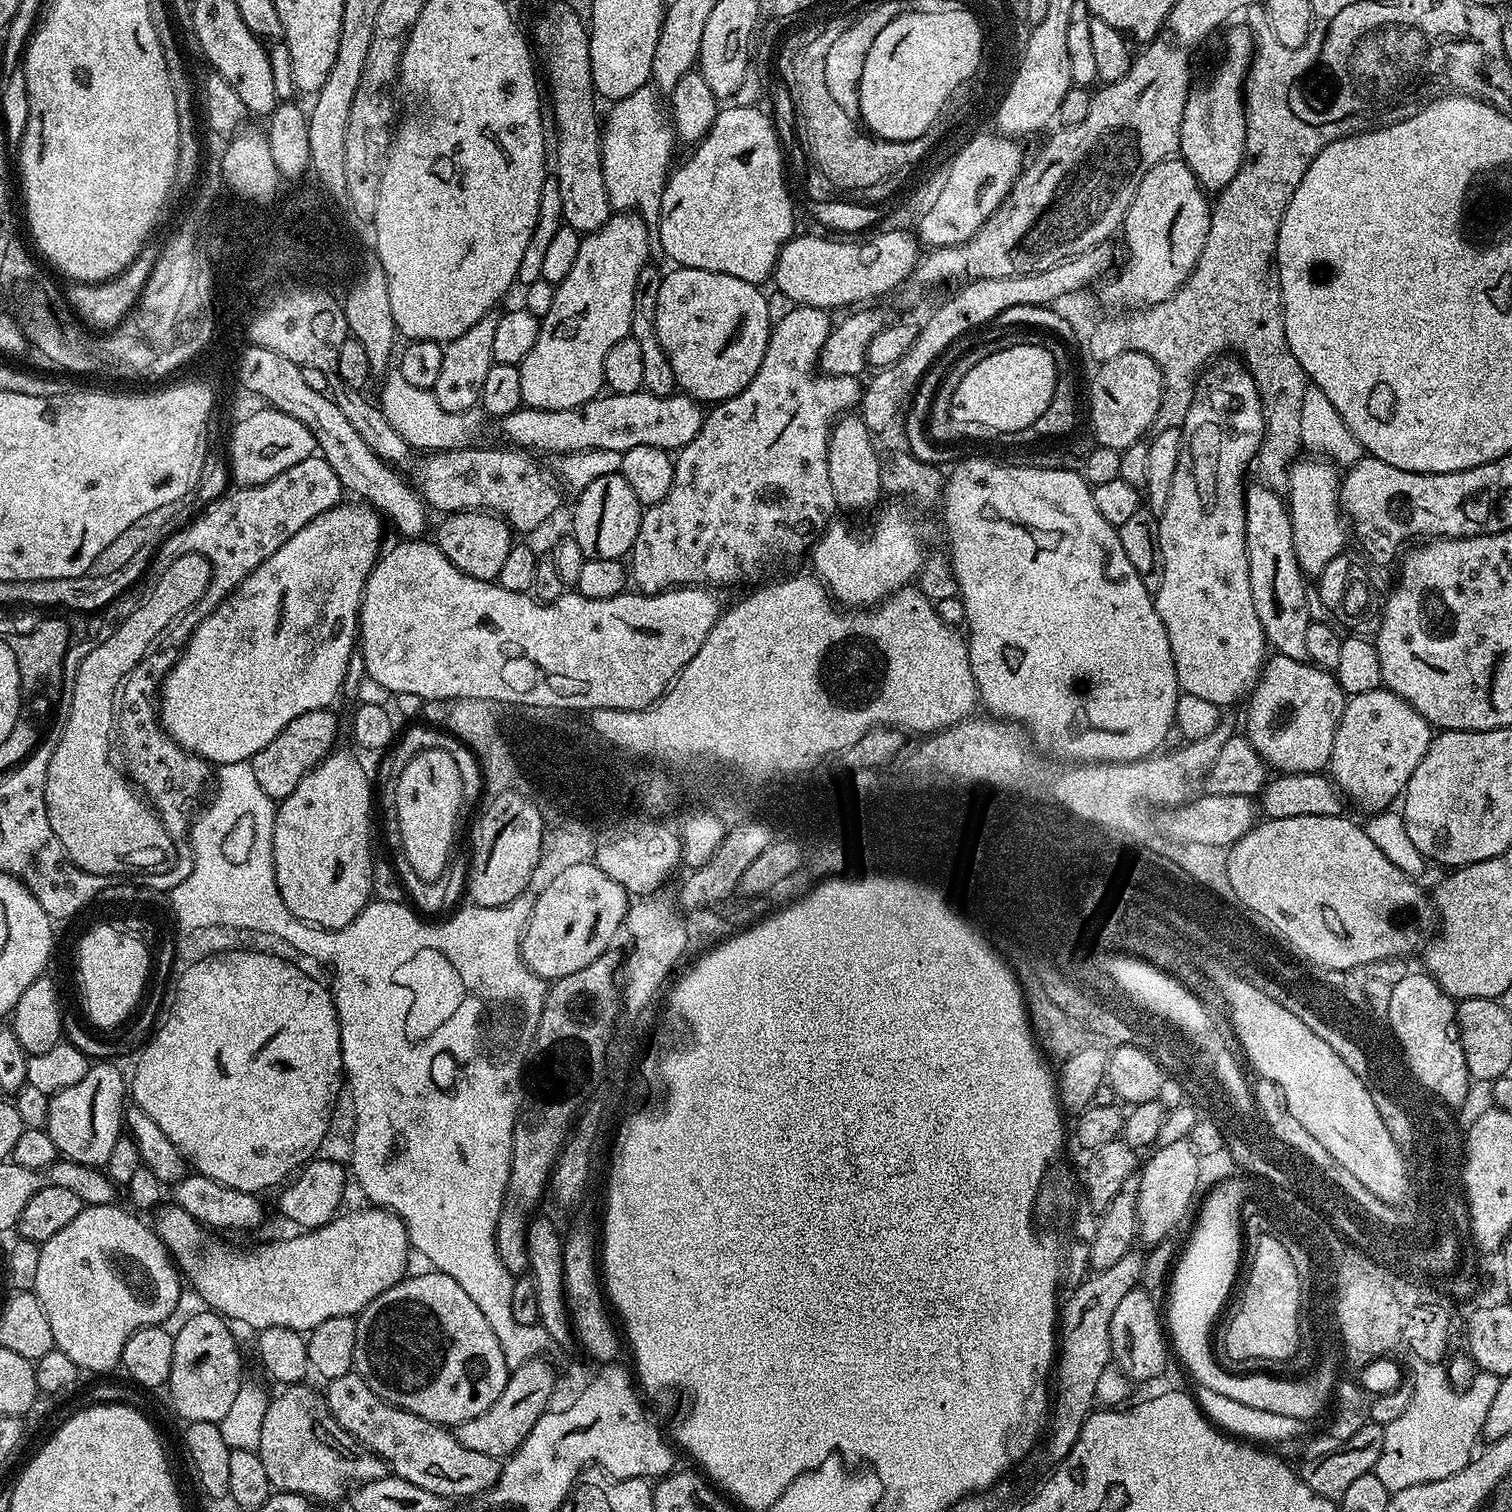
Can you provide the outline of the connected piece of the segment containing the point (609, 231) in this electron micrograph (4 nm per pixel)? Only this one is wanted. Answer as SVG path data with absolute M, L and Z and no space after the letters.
M632 210L614 214L596 232L589 232L581 239L578 258L565 280L554 294L554 302L540 321L538 342L518 366L522 374L522 398L529 408L557 412L579 410L586 402L596 399L605 387L604 363L614 342L629 339L632 331L632 311L638 274L649 263L648 228L644 220Z

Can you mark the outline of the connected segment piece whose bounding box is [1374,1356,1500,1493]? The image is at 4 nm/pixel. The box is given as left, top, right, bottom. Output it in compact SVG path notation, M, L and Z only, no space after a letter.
M1422 1356L1413 1360L1410 1376L1413 1384L1411 1402L1399 1418L1385 1425L1382 1455L1374 1469L1376 1476L1381 1479L1389 1493L1409 1486L1438 1481L1464 1468L1474 1454L1472 1448L1483 1433L1487 1411L1490 1410L1500 1385L1500 1377L1479 1371L1473 1375L1473 1379L1465 1389L1458 1389L1452 1385L1445 1365L1430 1363Z

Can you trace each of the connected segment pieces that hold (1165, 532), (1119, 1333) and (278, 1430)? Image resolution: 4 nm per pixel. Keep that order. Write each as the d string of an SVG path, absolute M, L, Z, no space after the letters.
M1220 358L1215 361L1207 370L1200 373L1192 390L1192 401L1190 402L1190 410L1186 414L1184 423L1182 425L1182 443L1180 446L1180 453L1178 454L1178 470L1174 470L1174 482L1170 486L1170 498L1166 502L1166 510L1158 517L1160 522L1160 545L1162 546L1162 562L1164 563L1164 577L1162 578L1162 586L1154 593L1154 599L1156 601L1156 609L1158 614L1162 618L1162 626L1166 626L1166 634L1170 638L1170 654L1174 658L1174 670L1176 671L1176 677L1180 683L1181 692L1186 694L1195 694L1197 698L1206 698L1206 702L1214 702L1221 706L1227 706L1227 704L1236 704L1245 699L1251 693L1252 689L1256 686L1256 681L1260 679L1260 673L1264 671L1266 663L1266 655L1269 651L1268 641L1264 639L1264 631L1262 630L1262 622L1258 622L1258 614L1254 610L1254 598L1250 594L1250 566L1248 565L1248 559L1246 558L1246 510L1244 509L1244 493L1246 491L1246 479L1244 480L1244 471L1249 471L1250 465L1255 461L1256 453L1260 450L1260 443L1264 437L1264 407L1260 401L1260 395L1258 394L1258 386L1254 382L1254 378L1244 367L1243 363L1239 359L1231 358L1232 360L1224 360L1228 358Z
M1133 1288L1122 1302L1118 1302L1118 1310L1114 1310L1114 1318L1110 1321L1110 1338L1112 1339L1112 1358L1120 1368L1121 1374L1132 1382L1152 1380L1164 1372L1168 1364L1170 1348L1166 1343L1166 1328L1162 1323L1162 1312L1156 1309L1153 1297L1143 1288Z
M304 1382L287 1385L277 1396L273 1395L269 1399L258 1451L262 1458L262 1467L266 1469L266 1478L270 1478L275 1491L293 1492L306 1496L313 1502L331 1506L335 1500L343 1501L353 1486L382 1479L389 1475L390 1469L382 1457L375 1456L363 1444L357 1444L346 1430L342 1430L342 1426L338 1426L338 1422L330 1414L327 1399L306 1385Z

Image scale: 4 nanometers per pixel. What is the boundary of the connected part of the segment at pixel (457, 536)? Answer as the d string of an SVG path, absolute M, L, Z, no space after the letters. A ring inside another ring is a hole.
M465 510L445 515L440 529L434 535L434 542L466 574L479 580L495 581L502 570L506 556L510 554L514 545L513 529L509 528L507 520L497 516L495 512L483 510Z

